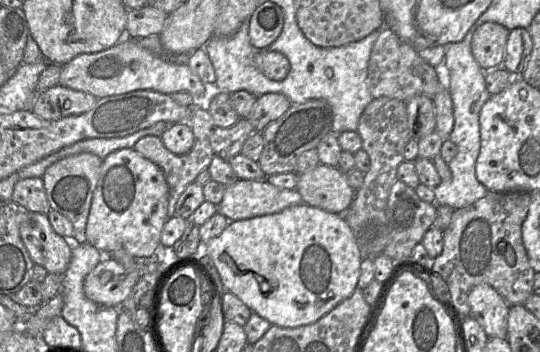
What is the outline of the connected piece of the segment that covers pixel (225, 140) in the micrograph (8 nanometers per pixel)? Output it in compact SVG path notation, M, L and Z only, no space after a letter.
M199 105L193 108L188 123L194 134L194 145L185 155L175 155L163 144L161 137L146 136L134 145L134 150L144 158L155 163L164 173L169 188L168 218L175 216L175 205L186 187L195 182L197 176L208 169L212 160L216 157L229 161L239 154L246 139L256 132L254 126L247 118L240 118L230 128L221 128L214 123L206 106Z

